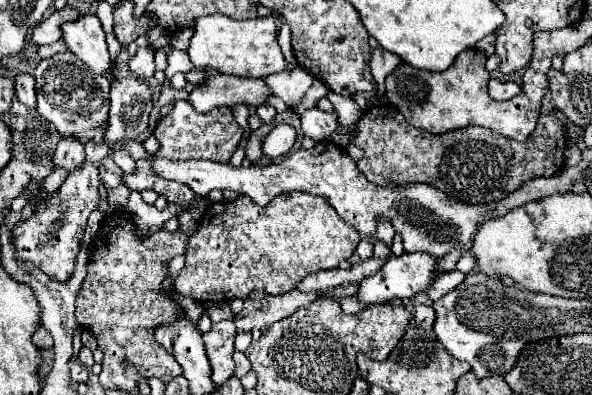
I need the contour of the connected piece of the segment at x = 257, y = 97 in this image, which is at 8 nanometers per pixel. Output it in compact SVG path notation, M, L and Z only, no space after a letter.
M212 75L206 77L202 83L194 85L188 95L188 103L198 113L208 113L216 107L224 105L262 105L264 99L270 95L268 87L262 79L242 79L234 75Z

